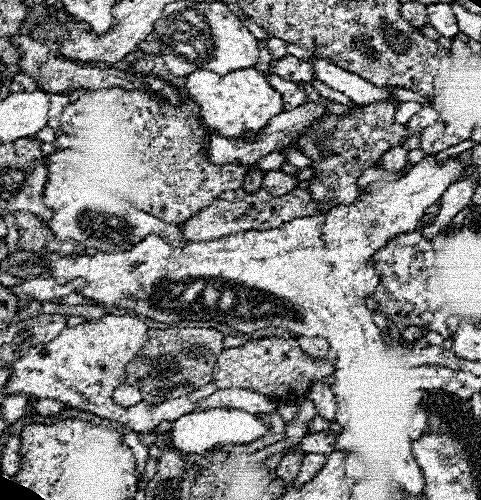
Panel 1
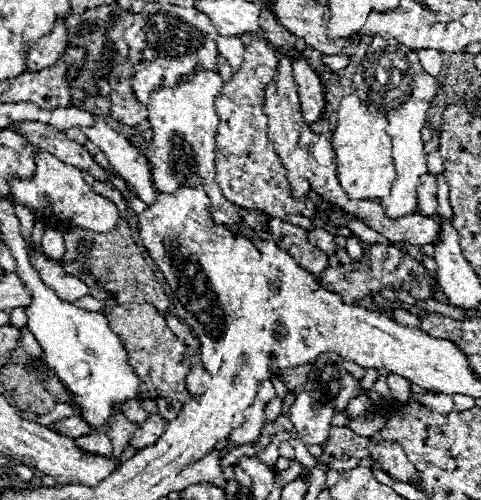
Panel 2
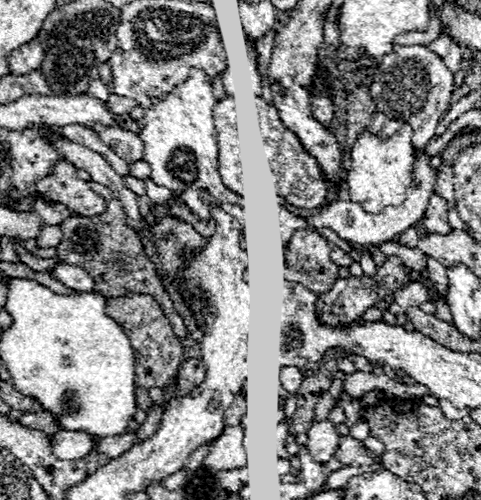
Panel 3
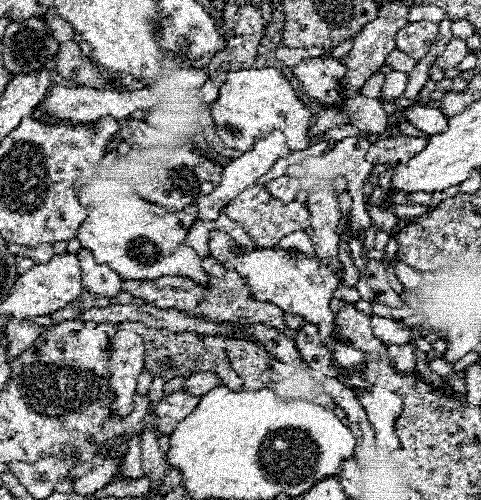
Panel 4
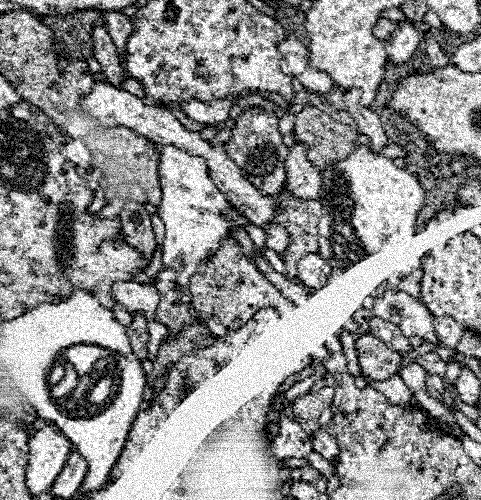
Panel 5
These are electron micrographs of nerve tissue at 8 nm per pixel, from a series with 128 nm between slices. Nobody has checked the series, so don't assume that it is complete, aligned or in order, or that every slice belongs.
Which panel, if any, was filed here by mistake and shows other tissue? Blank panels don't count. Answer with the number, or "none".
none

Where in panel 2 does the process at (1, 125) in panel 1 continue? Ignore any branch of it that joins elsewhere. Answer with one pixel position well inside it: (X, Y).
(233, 16)

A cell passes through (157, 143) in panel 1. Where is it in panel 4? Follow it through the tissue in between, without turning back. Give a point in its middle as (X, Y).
(175, 178)

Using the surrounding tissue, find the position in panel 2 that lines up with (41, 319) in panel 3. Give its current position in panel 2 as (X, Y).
(55, 327)

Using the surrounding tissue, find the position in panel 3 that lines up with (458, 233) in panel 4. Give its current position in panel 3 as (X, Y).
(407, 427)

